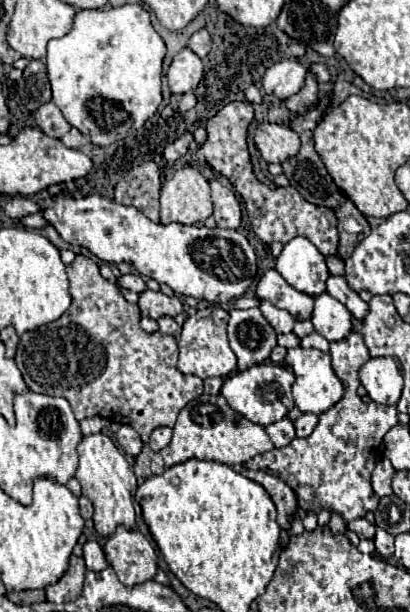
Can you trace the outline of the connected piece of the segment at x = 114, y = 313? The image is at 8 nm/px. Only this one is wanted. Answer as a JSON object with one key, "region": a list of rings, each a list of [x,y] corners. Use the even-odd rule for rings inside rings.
{"region":[[[77,254],[67,266],[73,304],[71,308],[51,324],[45,324],[33,332],[21,336],[17,346],[17,368],[23,374],[29,390],[49,396],[63,396],[77,420],[101,416],[119,424],[133,426],[143,442],[149,442],[149,434],[157,426],[173,426],[179,410],[203,392],[203,380],[197,376],[185,376],[177,370],[177,340],[161,332],[147,334],[139,326],[139,306],[129,304],[119,288],[107,282],[93,258]]]}

